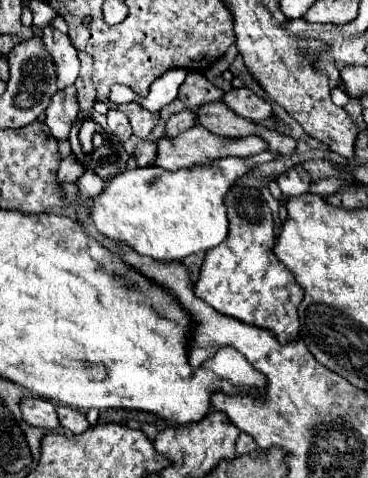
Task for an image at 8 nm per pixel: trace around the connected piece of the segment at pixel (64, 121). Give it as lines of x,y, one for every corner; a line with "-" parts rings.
68,87
58,91
48,109
46,109
46,125
50,127
50,133
58,141
66,141
72,121
78,117
78,101
76,101
76,87

